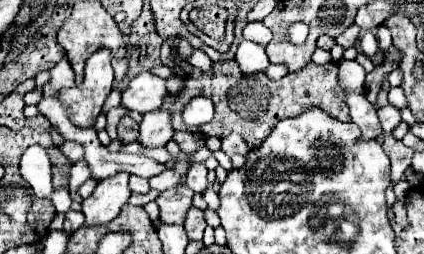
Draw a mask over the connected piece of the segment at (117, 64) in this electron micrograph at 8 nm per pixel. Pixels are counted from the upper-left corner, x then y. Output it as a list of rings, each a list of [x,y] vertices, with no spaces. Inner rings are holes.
[[[125,55],[123,59],[113,59],[113,69],[115,69],[115,83],[119,85],[127,73],[127,65],[129,65],[129,55]]]

